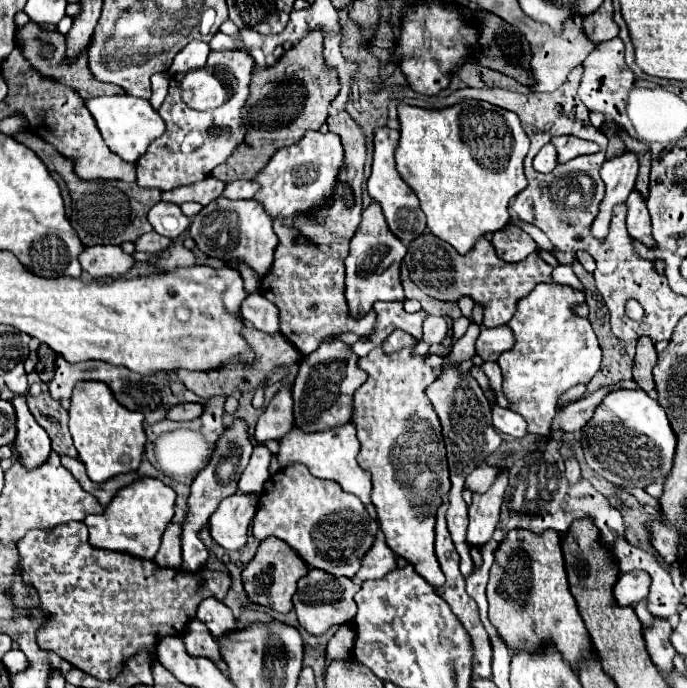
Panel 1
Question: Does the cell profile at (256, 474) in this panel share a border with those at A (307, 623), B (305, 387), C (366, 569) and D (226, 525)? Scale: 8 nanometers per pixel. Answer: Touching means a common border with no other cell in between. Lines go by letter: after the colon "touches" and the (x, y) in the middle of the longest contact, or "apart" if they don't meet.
A: apart
B: apart
C: apart
D: touches (245, 493)

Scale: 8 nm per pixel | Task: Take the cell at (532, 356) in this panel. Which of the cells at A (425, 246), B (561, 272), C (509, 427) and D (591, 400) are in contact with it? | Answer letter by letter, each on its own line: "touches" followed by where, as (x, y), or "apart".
A: touches (528, 294)
B: touches (569, 286)
C: touches (520, 416)
D: touches (553, 420)

